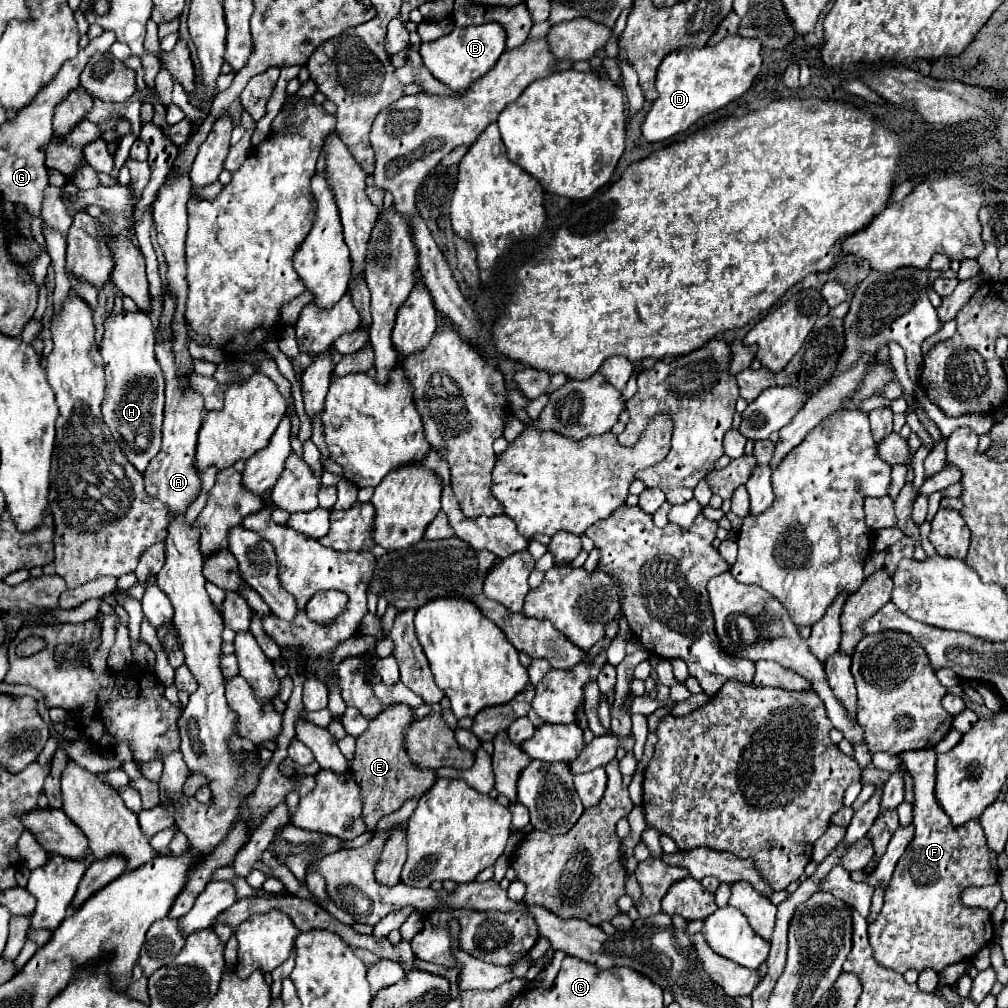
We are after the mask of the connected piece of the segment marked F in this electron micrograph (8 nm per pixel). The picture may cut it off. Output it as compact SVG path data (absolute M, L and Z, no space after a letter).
M917 749L901 753L899 757L903 769L913 777L915 807L923 809L915 813L915 839L895 865L893 877L885 889L883 909L877 919L869 923L869 941L873 947L873 957L883 967L889 967L897 973L905 973L907 969L923 971L925 967L941 971L951 963L973 957L993 939L989 911L965 907L959 901L959 895L971 885L985 887L997 883L999 869L995 869L995 853L987 849L979 819L953 827L951 835L947 817L939 811L941 805L933 793L937 751Z

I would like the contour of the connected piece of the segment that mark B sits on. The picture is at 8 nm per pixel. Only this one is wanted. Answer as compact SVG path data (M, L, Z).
M495 21L485 25L455 27L441 39L423 43L419 47L421 59L425 67L431 71L431 75L453 91L465 91L475 79L485 75L497 63L503 51L505 51L505 29L501 29L501 25L497 25Z

